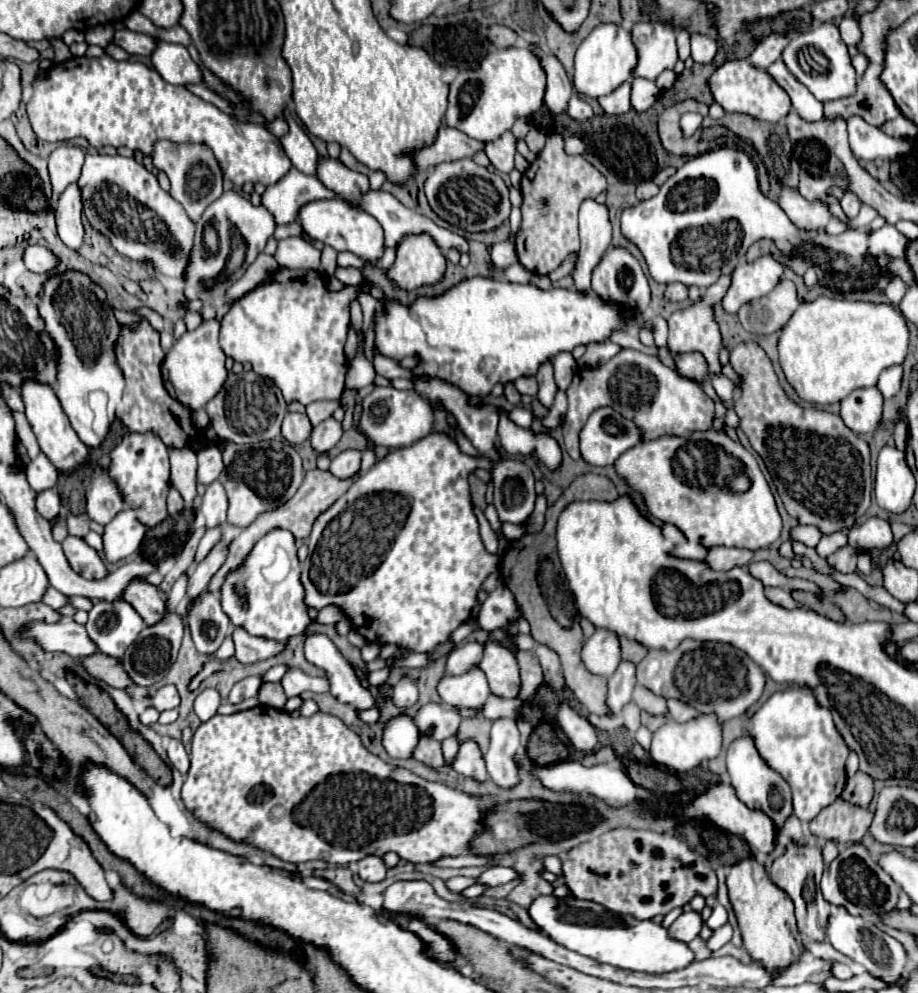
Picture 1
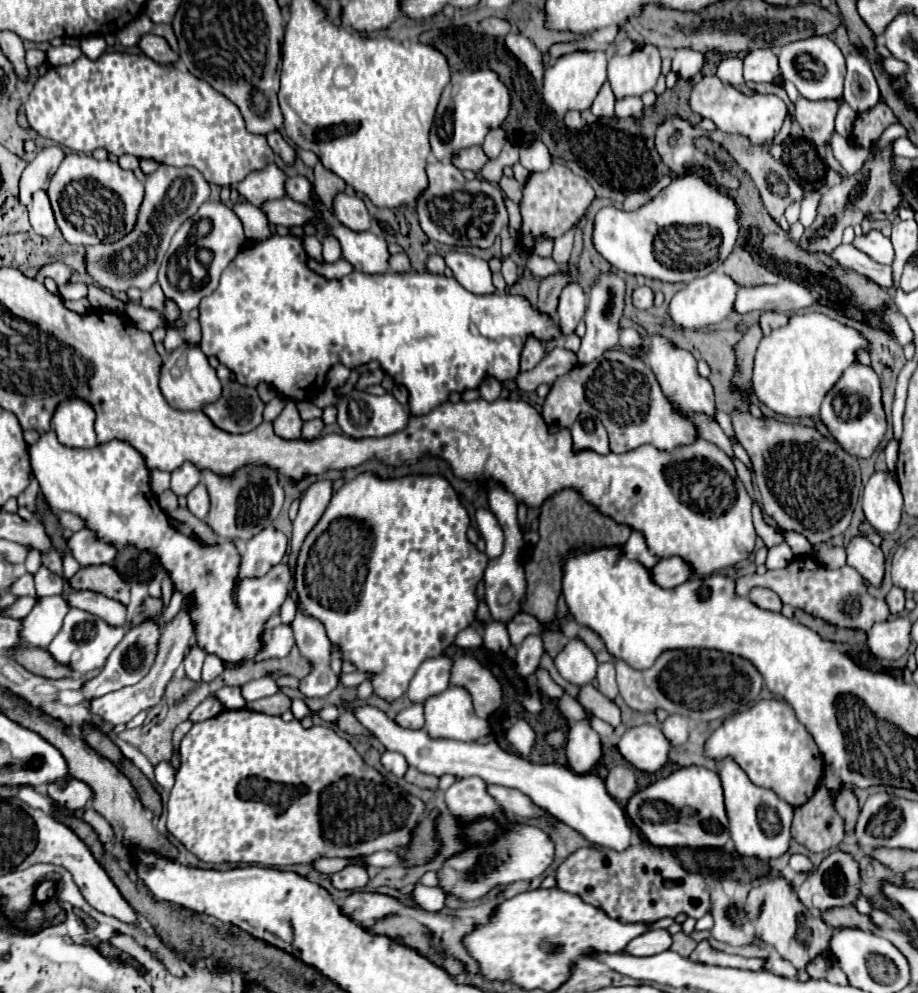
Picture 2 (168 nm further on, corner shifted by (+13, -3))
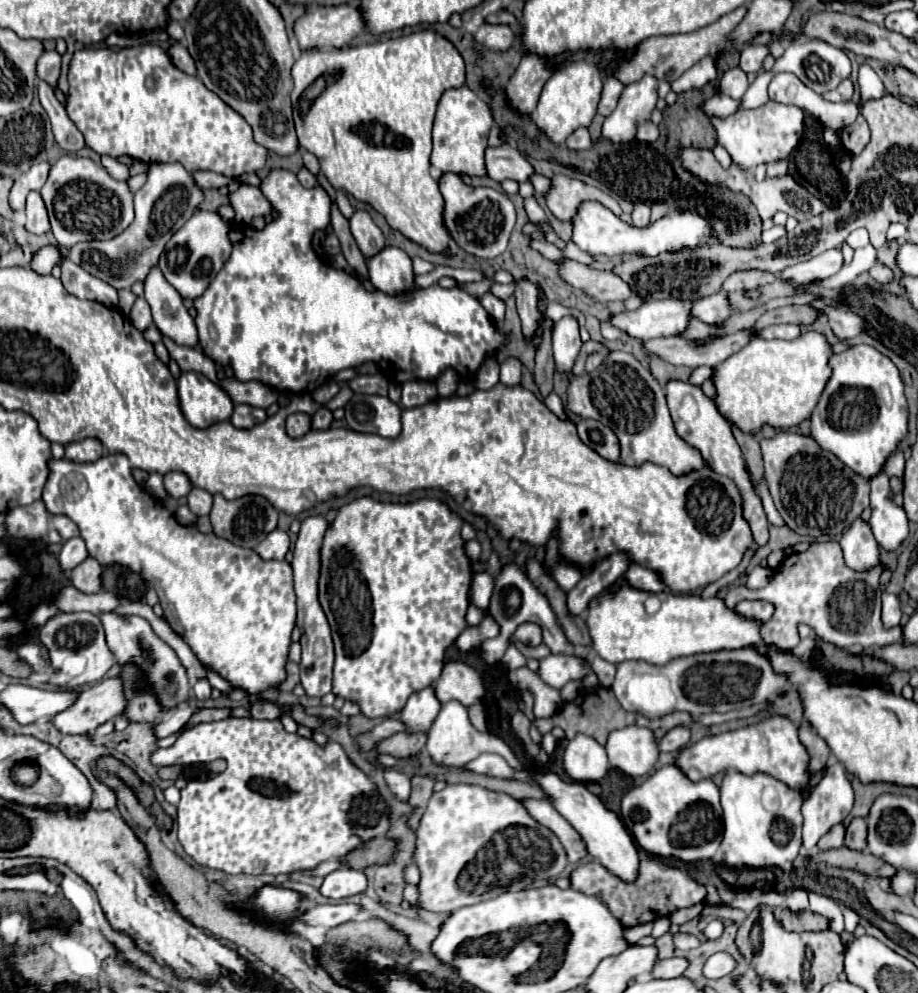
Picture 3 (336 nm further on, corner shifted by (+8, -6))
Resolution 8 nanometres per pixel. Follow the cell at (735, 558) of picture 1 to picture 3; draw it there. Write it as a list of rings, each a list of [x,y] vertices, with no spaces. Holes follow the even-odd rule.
[[[629,565],[629,569],[621,577],[625,577],[625,581],[629,581],[629,585],[633,585],[635,589],[641,589],[641,591],[661,593],[665,589],[659,575],[651,569],[641,567],[641,565]]]

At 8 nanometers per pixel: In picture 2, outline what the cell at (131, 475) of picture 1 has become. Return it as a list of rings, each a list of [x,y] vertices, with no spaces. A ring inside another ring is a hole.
[[[48,430],[42,432],[38,442],[34,442],[28,448],[30,454],[30,466],[34,476],[40,482],[42,494],[50,508],[54,512],[74,512],[82,516],[92,528],[100,540],[110,544],[134,544],[136,548],[144,548],[150,552],[156,552],[162,566],[170,570],[172,582],[176,590],[182,590],[184,596],[194,596],[192,604],[192,620],[196,622],[196,644],[202,646],[206,652],[220,656],[224,662],[250,662],[254,654],[260,648],[260,636],[268,624],[268,620],[278,612],[282,600],[288,594],[290,584],[290,568],[288,564],[274,566],[266,576],[262,578],[246,578],[242,580],[238,588],[238,596],[232,594],[232,588],[238,580],[238,566],[240,566],[240,554],[234,546],[234,542],[224,542],[216,546],[202,546],[196,540],[176,532],[168,526],[166,514],[160,510],[156,496],[150,488],[150,470],[144,462],[144,456],[128,442],[112,440],[106,444],[98,444],[92,450],[80,450],[80,448],[68,448],[58,442],[56,432]]]

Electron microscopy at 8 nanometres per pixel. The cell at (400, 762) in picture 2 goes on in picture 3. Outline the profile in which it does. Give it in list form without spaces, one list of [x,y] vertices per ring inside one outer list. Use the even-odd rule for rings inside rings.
[[[385,771],[385,781],[387,781],[391,793],[395,795],[395,799],[399,799],[399,801],[407,801],[407,799],[409,799],[409,793],[411,793],[411,781],[409,781],[403,773],[397,773],[397,771]]]

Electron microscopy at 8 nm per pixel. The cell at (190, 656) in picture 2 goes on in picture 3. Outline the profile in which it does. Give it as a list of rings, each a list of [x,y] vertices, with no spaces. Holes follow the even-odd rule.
[[[207,679],[197,681],[197,683],[193,685],[193,693],[195,693],[195,697],[197,697],[199,701],[207,701],[207,699],[211,697],[211,685],[209,685],[209,681],[207,681]]]

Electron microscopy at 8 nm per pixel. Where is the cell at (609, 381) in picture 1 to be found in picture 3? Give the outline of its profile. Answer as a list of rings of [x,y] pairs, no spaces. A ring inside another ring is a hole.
[[[611,351],[593,373],[571,377],[567,407],[571,413],[607,425],[619,437],[621,463],[625,465],[637,467],[643,463],[655,463],[667,467],[673,475],[689,473],[689,469],[703,469],[705,465],[701,453],[681,441],[675,433],[665,403],[665,391],[659,387],[651,371],[631,353]]]

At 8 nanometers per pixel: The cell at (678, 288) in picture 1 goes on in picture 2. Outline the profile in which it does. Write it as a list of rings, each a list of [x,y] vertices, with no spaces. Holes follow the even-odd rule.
[[[640,286],[638,290],[634,290],[632,298],[634,298],[634,306],[640,308],[640,310],[654,306],[654,292],[648,286]]]

